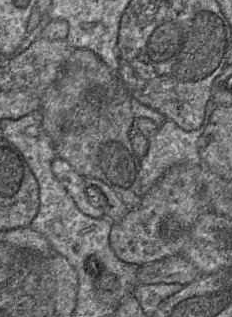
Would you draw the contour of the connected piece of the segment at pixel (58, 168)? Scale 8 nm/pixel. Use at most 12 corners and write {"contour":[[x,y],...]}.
{"contour":[[55,157],[51,170],[81,212],[104,216],[89,202],[83,177],[68,162]]}

